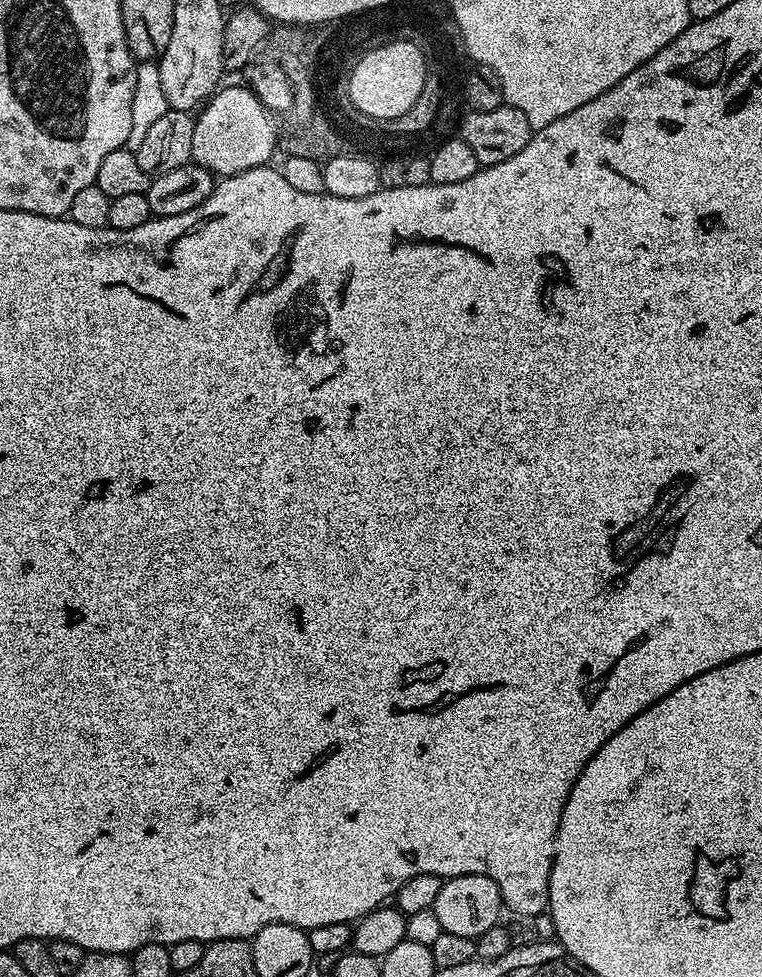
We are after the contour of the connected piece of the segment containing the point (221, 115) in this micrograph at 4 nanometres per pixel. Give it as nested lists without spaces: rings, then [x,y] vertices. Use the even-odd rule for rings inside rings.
[[[223,88],[199,109],[200,116],[198,112],[195,117],[192,150],[192,160],[220,178],[265,167],[276,148],[276,138],[278,142],[273,117],[251,88]]]

